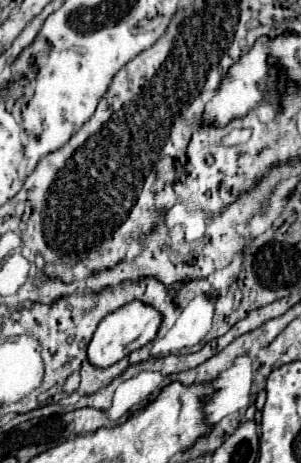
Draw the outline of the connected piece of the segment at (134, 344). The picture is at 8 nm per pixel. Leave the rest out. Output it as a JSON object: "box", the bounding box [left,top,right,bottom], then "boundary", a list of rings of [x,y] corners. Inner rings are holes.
{"box":[87,300,163,368],"boundary":[[[131,300],[129,304],[117,308],[109,316],[105,316],[101,320],[101,324],[97,326],[97,330],[89,342],[89,350],[87,350],[89,362],[99,368],[107,368],[107,366],[119,362],[121,358],[129,356],[133,350],[139,350],[141,346],[153,342],[159,332],[161,320],[163,320],[161,312],[157,312],[157,308],[153,308],[151,304],[141,304],[141,300]]]}

